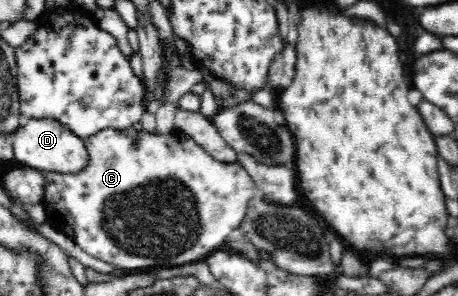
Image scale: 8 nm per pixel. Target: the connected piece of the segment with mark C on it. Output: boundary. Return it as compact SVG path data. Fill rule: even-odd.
M129 127L123 130L105 129L97 134L84 138L85 149L87 149L87 166L79 173L45 173L47 188L45 188L45 200L42 204L46 209L46 222L50 222L53 228L67 234L85 253L103 260L118 269L127 270L161 270L173 266L181 266L187 263L205 260L218 248L221 248L227 236L236 234L236 229L243 222L247 213L247 206L251 199L255 198L255 182L251 175L245 171L245 167L238 161L227 163L215 160L206 150L203 150L189 135L182 130L174 128L169 133L141 132Z

